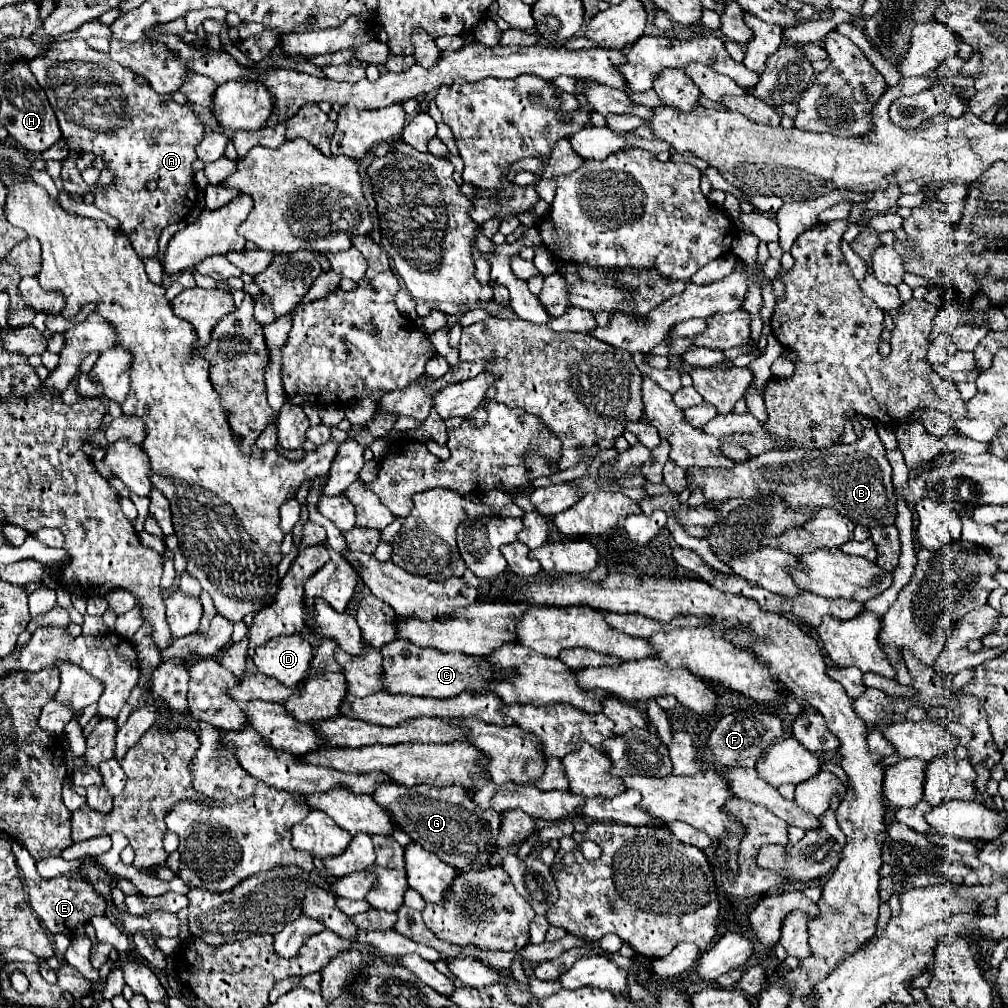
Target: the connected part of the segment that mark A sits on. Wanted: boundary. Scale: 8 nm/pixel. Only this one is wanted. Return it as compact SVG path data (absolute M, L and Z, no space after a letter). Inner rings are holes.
M80 38L64 40L64 42L54 42L54 46L50 46L50 50L46 52L46 56L38 56L38 58L32 58L32 60L30 60L30 70L32 70L32 74L36 76L38 84L44 88L44 92L46 92L46 96L48 96L48 100L50 100L54 112L56 112L58 124L60 124L60 128L62 128L62 138L68 142L70 152L72 152L72 154L68 156L68 160L62 162L62 182L64 182L64 190L66 190L66 192L72 192L72 194L84 194L84 192L94 190L95 188L95 185L92 185L91 187L86 184L86 182L82 180L80 172L74 168L76 158L78 158L76 152L86 152L86 154L92 152L92 154L96 154L96 156L102 156L102 158L106 160L106 164L110 166L110 170L114 170L114 174L116 174L116 188L94 190L94 204L98 206L102 212L114 216L114 218L120 222L122 232L130 238L130 242L132 242L132 246L134 246L134 250L136 250L138 256L142 256L142 258L156 256L156 252L158 252L158 238L160 238L160 232L162 232L166 226L170 226L170 224L176 224L176 222L186 220L186 216L192 212L192 208L194 208L196 202L198 202L198 188L196 188L196 184L194 184L192 162L196 160L196 146L198 146L198 144L202 142L202 138L204 138L204 124L196 118L196 114L192 112L192 108L190 108L188 104L184 104L184 106L182 106L182 104L176 104L170 96L162 96L162 94L154 92L154 90L150 88L150 84L146 84L146 78L142 78L140 74L134 74L134 72L126 70L124 66L116 64L116 62L110 60L106 54L96 52L94 48L90 48L90 46L88 46L84 40L80 40ZM148 180L156 180L156 182L158 182L158 188L156 188L154 192L148 192L148 190L146 190L144 184L146 184Z

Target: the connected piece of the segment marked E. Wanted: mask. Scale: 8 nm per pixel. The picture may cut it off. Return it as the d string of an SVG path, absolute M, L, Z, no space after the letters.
M12 842L12 852L24 874L30 906L36 912L36 916L42 920L44 928L48 928L52 934L62 932L68 938L84 936L84 924L90 922L92 916L102 916L106 912L106 900L94 892L94 886L90 886L90 882L86 882L86 874L70 872L70 874L46 880L36 872L36 860L18 842Z

